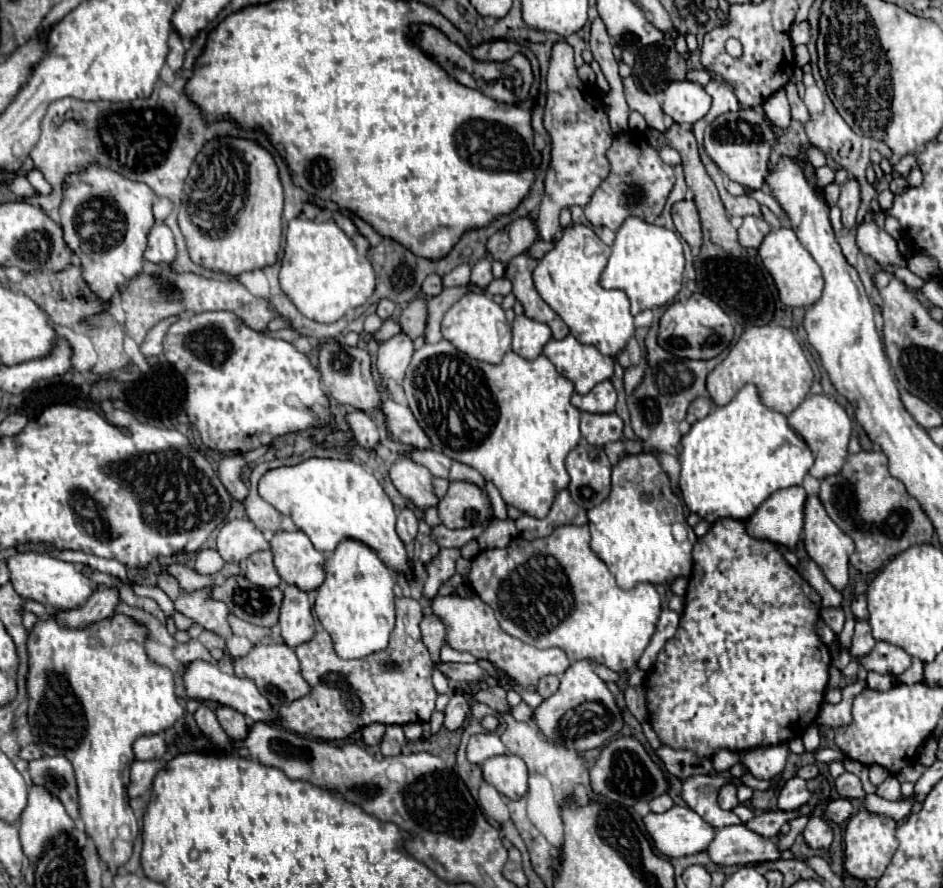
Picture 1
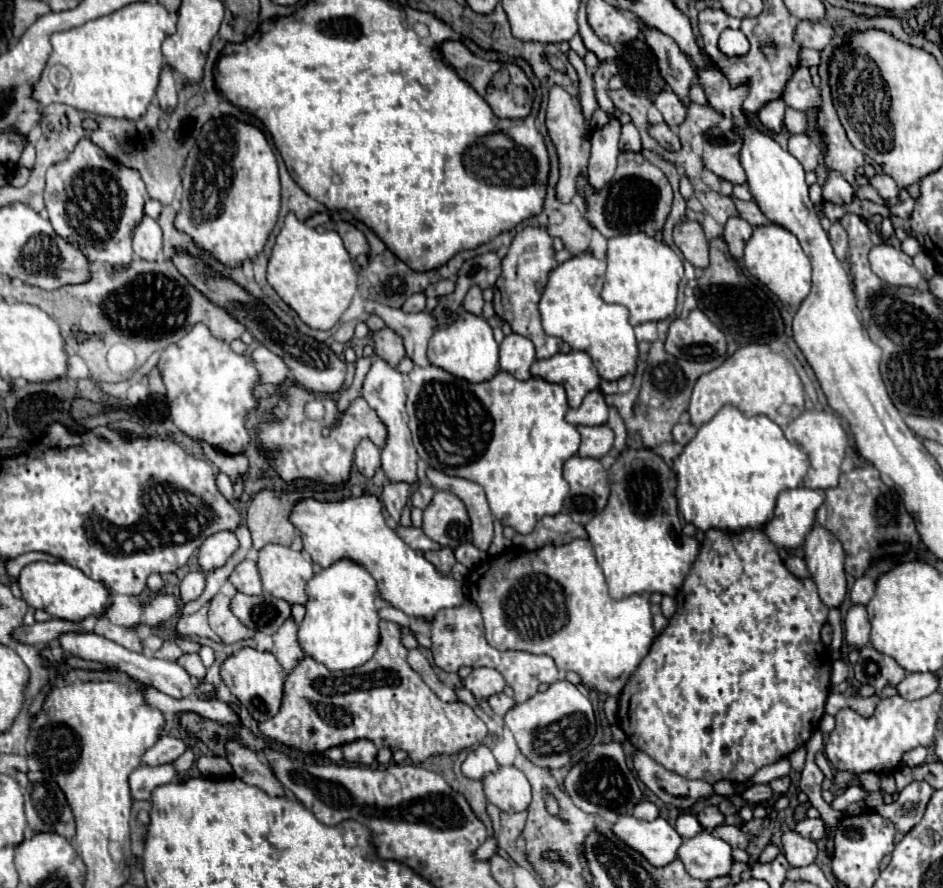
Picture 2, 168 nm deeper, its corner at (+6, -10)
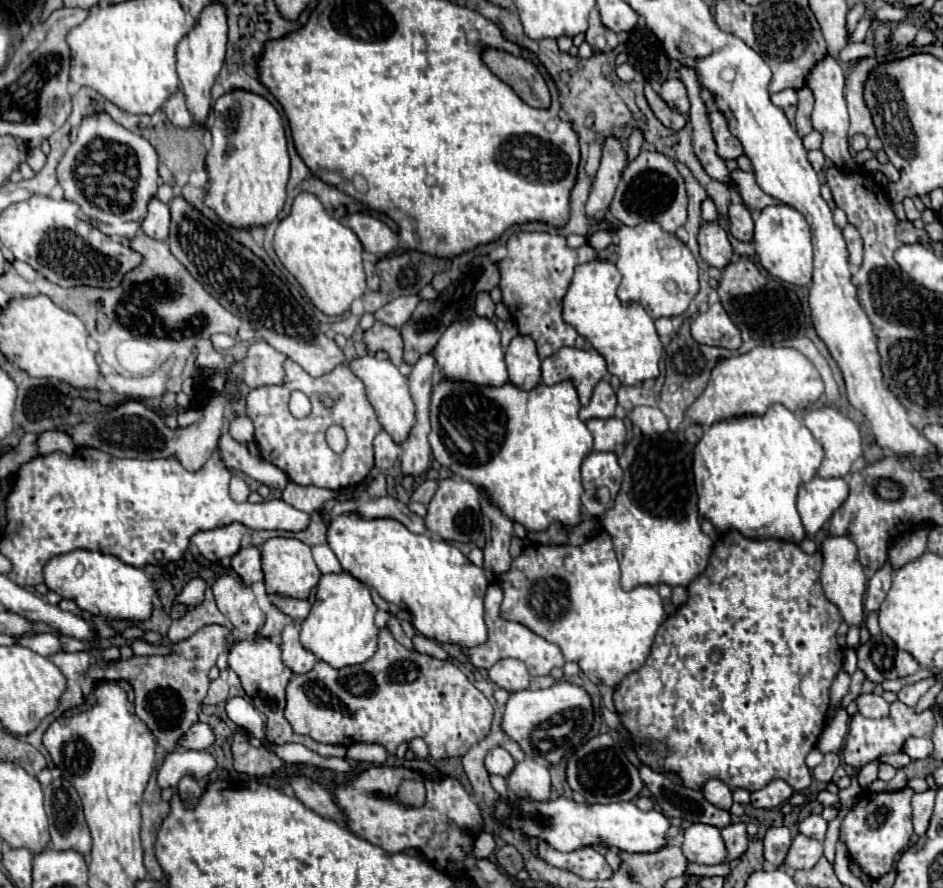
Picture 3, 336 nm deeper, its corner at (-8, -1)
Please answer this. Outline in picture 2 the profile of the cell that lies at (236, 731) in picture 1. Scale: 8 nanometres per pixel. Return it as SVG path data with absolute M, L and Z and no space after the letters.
M236 736L226 742L226 758L234 768L234 776L244 780L246 784L258 786L270 796L286 794L280 782L274 778L268 762L260 762L258 754L244 746Z

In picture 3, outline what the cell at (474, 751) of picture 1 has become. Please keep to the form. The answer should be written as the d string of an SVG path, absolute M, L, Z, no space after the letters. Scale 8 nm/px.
M494 747L494 749L488 751L484 765L486 765L488 773L506 777L506 775L510 775L510 771L514 769L514 759L512 759L512 755L510 755L506 749Z

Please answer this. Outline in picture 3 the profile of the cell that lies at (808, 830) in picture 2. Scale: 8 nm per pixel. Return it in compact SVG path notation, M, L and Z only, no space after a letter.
M810 815L810 817L806 817L806 819L800 823L798 831L800 831L802 835L806 835L806 837L824 841L826 827L828 827L828 823L822 819L822 815Z

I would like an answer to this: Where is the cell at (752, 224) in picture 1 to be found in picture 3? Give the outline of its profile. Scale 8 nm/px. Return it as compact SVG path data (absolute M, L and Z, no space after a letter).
M732 191L732 203L728 207L728 221L730 221L730 233L740 241L752 241L754 237L754 221L748 211L748 207L742 203L740 195Z

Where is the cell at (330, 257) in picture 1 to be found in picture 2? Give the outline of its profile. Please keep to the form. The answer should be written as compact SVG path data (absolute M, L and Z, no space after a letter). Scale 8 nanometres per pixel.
M288 214L268 260L268 284L306 326L332 330L356 296L358 276L336 232L319 232L294 214Z

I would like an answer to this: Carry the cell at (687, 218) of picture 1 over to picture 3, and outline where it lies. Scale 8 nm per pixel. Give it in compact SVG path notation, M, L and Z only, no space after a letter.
M706 223L704 227L700 227L698 243L700 243L700 257L710 267L724 269L734 257L734 249L728 241L728 233L718 223Z

